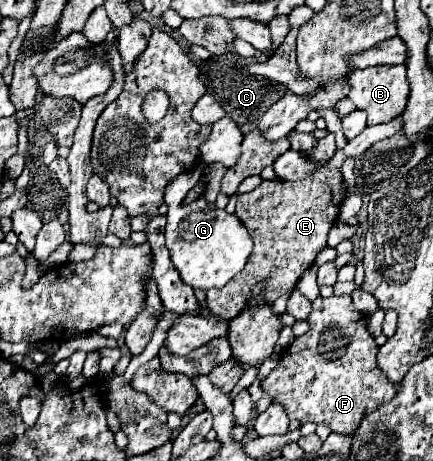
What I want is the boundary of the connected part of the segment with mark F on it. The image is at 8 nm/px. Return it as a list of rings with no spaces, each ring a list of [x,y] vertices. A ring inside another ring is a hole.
[[[348,294],[330,298],[318,296],[312,302],[312,312],[308,316],[310,330],[294,340],[294,344],[280,358],[278,366],[262,380],[264,394],[270,396],[272,402],[282,404],[290,420],[298,420],[300,424],[326,424],[336,434],[352,434],[364,416],[372,414],[394,398],[396,386],[390,386],[390,382],[386,382],[386,374],[382,374],[382,370],[376,366],[378,346],[366,328],[366,320],[364,316],[354,314],[360,312],[354,308]]]

